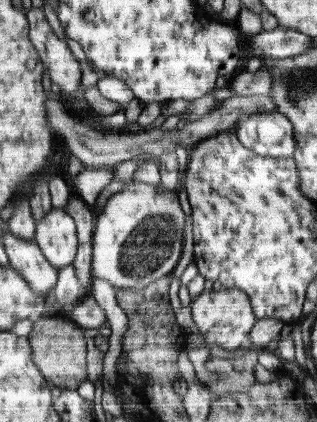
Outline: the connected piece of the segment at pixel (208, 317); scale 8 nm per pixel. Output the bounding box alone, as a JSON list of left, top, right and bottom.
[190,288,257,350]

